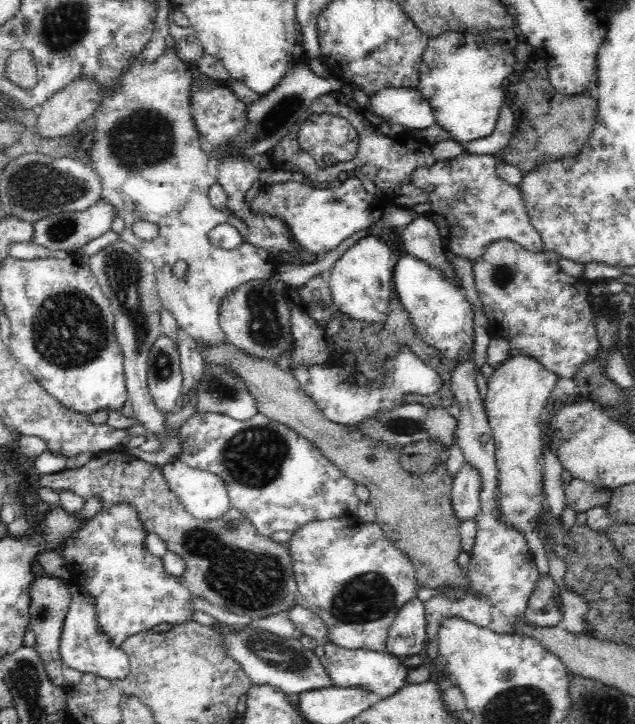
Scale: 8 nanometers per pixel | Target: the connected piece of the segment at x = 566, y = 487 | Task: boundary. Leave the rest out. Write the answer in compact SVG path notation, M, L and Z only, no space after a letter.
M572 478L568 484L562 482L562 488L566 506L576 512L584 512L595 506L606 506L612 494L609 490L601 490L596 483L586 482L582 478Z

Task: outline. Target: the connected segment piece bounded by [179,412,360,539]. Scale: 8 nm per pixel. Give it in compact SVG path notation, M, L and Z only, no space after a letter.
M196 413L186 419L180 428L181 453L179 459L196 470L206 470L217 474L226 483L231 508L240 510L250 519L258 535L272 538L275 532L294 533L304 524L318 519L344 518L355 520L360 502L354 492L357 482L342 471L315 448L307 438L302 438L295 430L256 413L250 420L234 420L220 413Z

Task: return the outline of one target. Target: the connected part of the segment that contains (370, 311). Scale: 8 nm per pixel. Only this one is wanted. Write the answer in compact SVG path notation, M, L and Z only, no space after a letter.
M368 234L358 239L330 269L331 302L342 315L348 315L354 321L384 325L390 313L390 294L395 288L395 261L392 250L378 235Z

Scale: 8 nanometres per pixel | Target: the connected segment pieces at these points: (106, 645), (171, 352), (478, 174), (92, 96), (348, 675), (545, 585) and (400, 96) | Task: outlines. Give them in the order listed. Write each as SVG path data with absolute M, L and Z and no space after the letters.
M80 588L74 592L65 616L59 652L64 666L82 673L95 674L102 679L122 680L129 673L129 657L122 648L114 646L106 636L96 632L94 597Z
M165 334L149 350L147 383L155 407L161 414L176 410L176 402L181 396L183 372L178 345Z
M464 152L451 159L437 160L432 166L418 168L408 176L412 186L428 191L429 213L440 214L424 216L438 226L442 250L450 268L453 268L452 258L456 254L474 264L483 247L494 240L511 240L526 250L545 250L542 237L530 222L522 202L522 191L517 184L498 177L497 161L490 154Z
M76 78L37 109L35 132L43 140L70 134L100 107L99 90L90 78Z
M320 642L313 652L314 655L318 654L318 659L322 660L323 664L326 663L326 670L335 687L362 687L385 699L408 684L410 668L394 655L384 655L380 651L372 650L349 650L324 642Z
M541 574L536 589L531 593L528 601L528 606L525 612L525 622L528 622L530 626L556 626L558 622L561 622L563 612L558 601L561 600L560 590L558 585L552 581L550 574Z
M384 87L370 96L369 104L370 111L378 118L400 124L408 132L437 123L434 108L416 87Z

